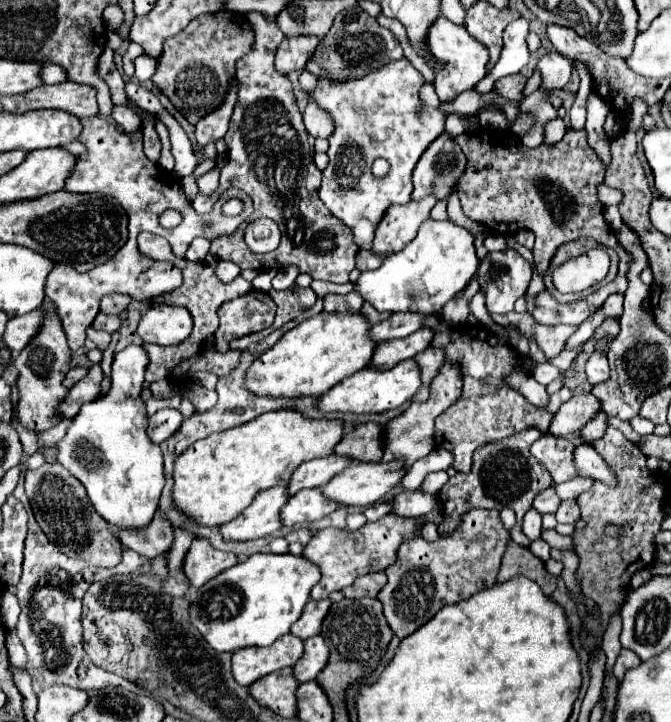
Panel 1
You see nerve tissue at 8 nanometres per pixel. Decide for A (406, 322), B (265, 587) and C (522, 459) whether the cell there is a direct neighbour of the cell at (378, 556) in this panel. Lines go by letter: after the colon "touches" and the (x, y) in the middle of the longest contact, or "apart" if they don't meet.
A: apart
B: touches (319, 570)
C: touches (444, 513)

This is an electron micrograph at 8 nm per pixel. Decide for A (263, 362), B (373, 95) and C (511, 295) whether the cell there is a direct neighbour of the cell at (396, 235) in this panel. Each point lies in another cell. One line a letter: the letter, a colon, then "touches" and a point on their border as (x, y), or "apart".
A: apart
B: touches (382, 218)
C: apart

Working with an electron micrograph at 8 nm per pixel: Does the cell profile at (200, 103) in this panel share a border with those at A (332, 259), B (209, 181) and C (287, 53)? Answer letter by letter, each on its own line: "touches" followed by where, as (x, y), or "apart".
A: touches (252, 44)
B: apart
C: apart

